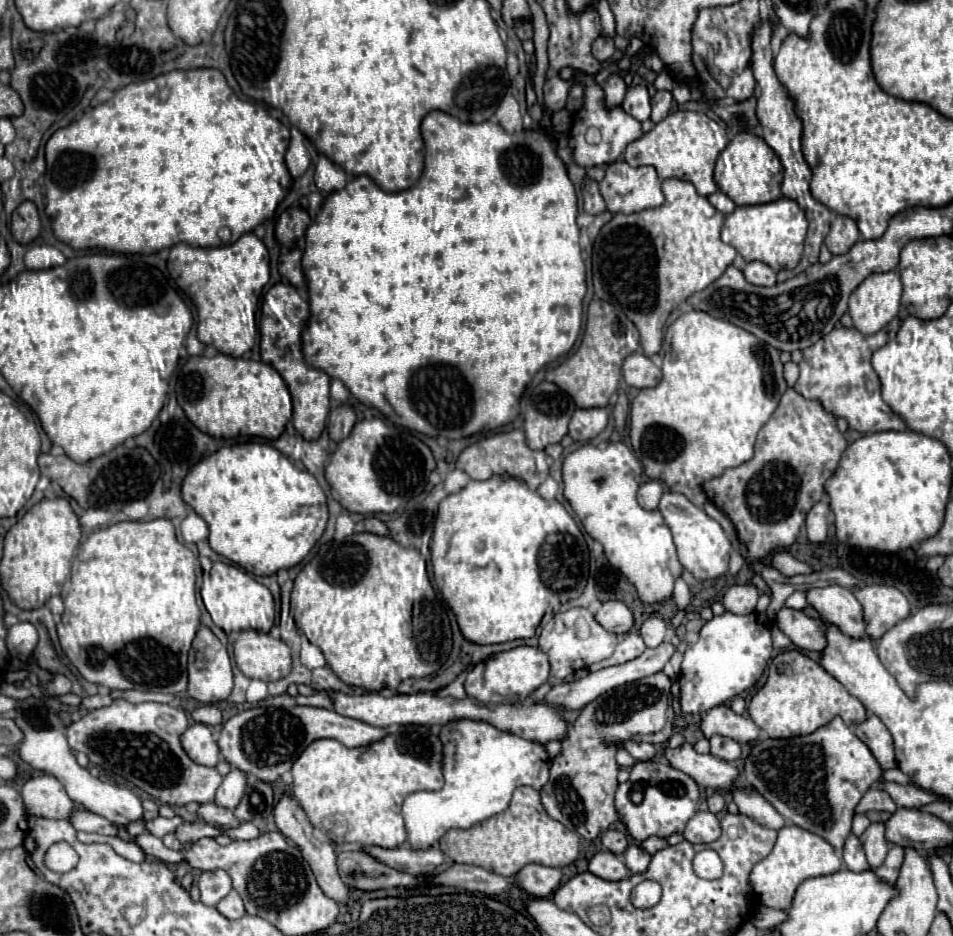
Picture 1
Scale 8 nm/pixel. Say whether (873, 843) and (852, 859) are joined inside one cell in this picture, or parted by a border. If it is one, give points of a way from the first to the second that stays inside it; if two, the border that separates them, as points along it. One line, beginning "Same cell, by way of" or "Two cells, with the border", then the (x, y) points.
Two cells, with the border (859, 836), (866, 854), (866, 859), (868, 860), (868, 865), (870, 865), (871, 868)

